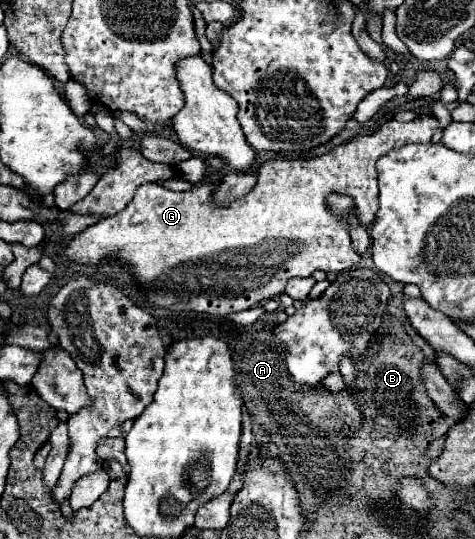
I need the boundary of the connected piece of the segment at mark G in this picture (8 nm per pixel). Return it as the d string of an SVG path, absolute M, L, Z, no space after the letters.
M419 116L415 118L413 122L397 122L397 120L387 120L381 124L381 128L369 136L355 136L353 140L341 144L341 146L335 146L333 150L329 150L327 154L319 156L319 158L311 158L311 160L283 160L283 158L267 158L261 168L259 168L259 180L255 184L255 188L251 192L247 192L245 196L241 198L235 198L231 200L231 204L227 206L215 206L213 202L213 194L215 194L215 188L219 184L201 184L201 186L195 186L187 192L173 192L173 190L167 190L155 182L147 182L147 184L141 184L133 196L133 200L127 204L127 208L121 212L121 214L115 214L115 216L109 216L109 218L101 218L97 224L89 226L87 230L79 232L73 236L73 240L67 244L67 258L69 262L73 264L81 264L81 266L91 266L95 268L97 264L101 264L103 260L115 260L119 262L121 266L127 268L127 272L135 278L135 282L139 286L145 288L145 296L143 300L153 306L153 308L169 308L169 310L187 310L187 312L205 312L205 314L211 314L211 316L227 316L231 312L243 312L243 310L251 310L255 308L261 300L271 300L271 298L277 298L285 292L285 284L289 278L293 276L299 276L299 278L307 278L311 276L315 270L325 270L325 272L345 272L345 270L351 270L355 268L355 264L361 262L361 256L357 252L353 252L353 244L351 244L351 236L349 236L349 230L347 230L347 222L343 222L341 218L333 216L327 206L325 206L325 198L333 192L337 194L345 194L345 196L351 196L357 204L357 216L361 218L361 222L365 226L371 226L373 220L375 220L375 212L377 212L377 174L375 174L375 162L379 158L379 154L385 154L387 150L391 148L399 148L399 146L405 146L407 142L429 142L431 140L431 134L433 130L437 128L437 118L435 116Z

